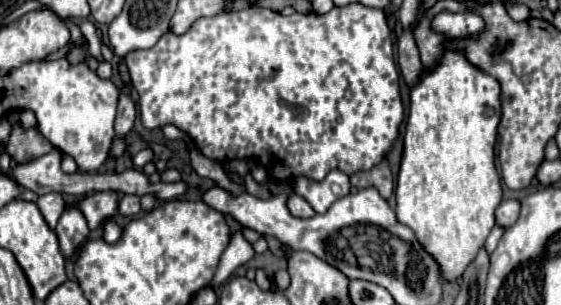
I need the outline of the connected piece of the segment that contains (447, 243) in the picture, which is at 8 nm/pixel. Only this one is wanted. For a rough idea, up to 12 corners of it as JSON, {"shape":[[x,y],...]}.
{"shape":[[446,51],[412,87],[396,219],[464,275],[494,227],[500,85]]}

